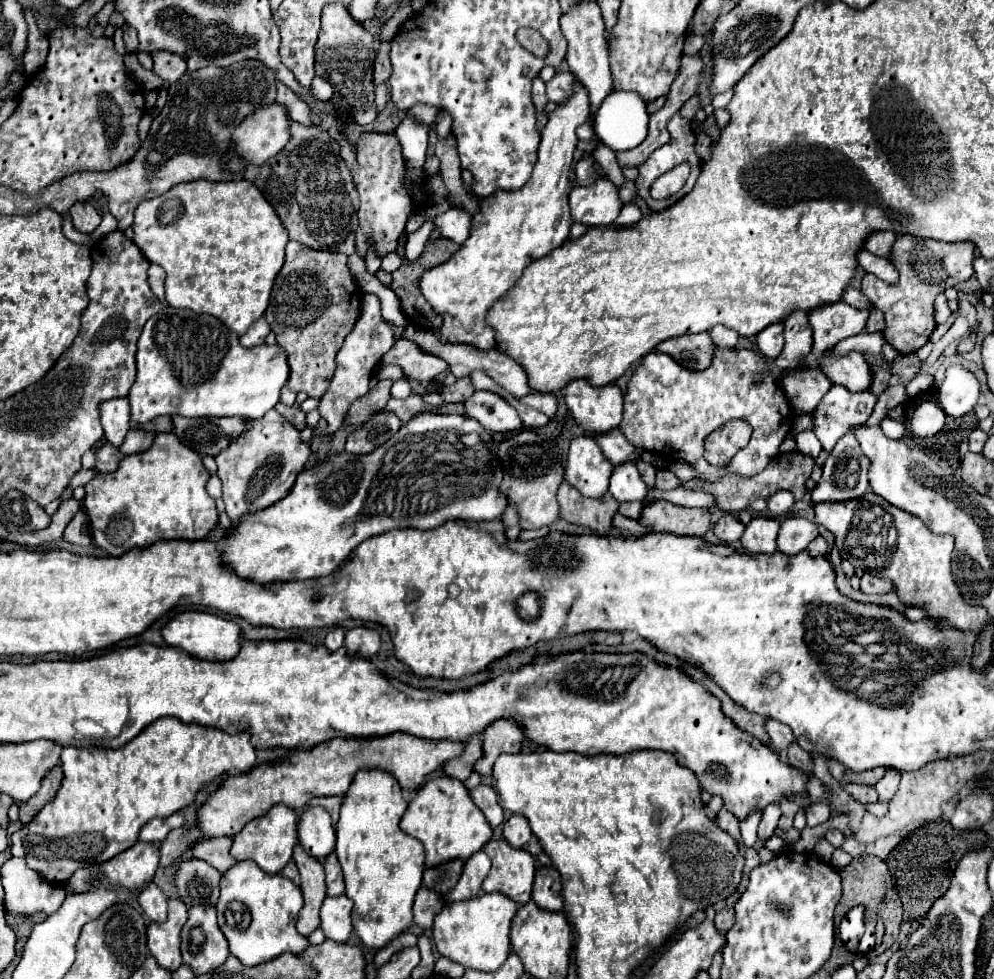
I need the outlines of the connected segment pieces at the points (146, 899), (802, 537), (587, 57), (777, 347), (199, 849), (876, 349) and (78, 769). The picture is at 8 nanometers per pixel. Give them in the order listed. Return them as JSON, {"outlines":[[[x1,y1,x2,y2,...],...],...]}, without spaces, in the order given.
{"outlines":[[[150,883,144,889,144,893,138,897,138,903,140,903,142,911,146,913,146,917,150,921,166,921,166,917,168,917,168,901,166,901,164,893,154,883]],[[788,517,780,523,780,529,778,529,778,537,776,537,778,551,786,555,796,555,804,551,808,543,816,537,818,537,816,523,802,517]],[[578,1,572,5,560,19,562,33,568,41,566,61,570,65,570,71,574,77,588,89,590,95,590,107,594,109,604,101,608,93,612,93,612,77,610,77,610,63,608,63,608,49,606,49,606,27,602,21,602,13,598,3,594,1]],[[768,325,768,329,764,329,764,333,756,335,758,349,766,357,774,359,774,357,780,355,780,351,784,347,784,335,782,335,782,331,784,331,784,325]],[[220,837,220,839,206,839,198,843,192,851,196,859,208,861,212,867,224,873,236,863,230,855,230,847,232,847,232,837]],[[858,333,854,337,842,339,834,349,832,357,844,357,850,351,860,351,866,355,880,355,884,345,884,335,882,333]],[[174,717,156,719,138,737,118,749,106,747,64,747,62,771,64,781,54,801,44,805,32,823,12,833,10,851,14,857,26,857,28,867,38,871,48,883,64,885,78,869,100,865,114,855,126,851,138,841,144,823,154,817,168,817,196,799,196,793,228,771,246,773,254,767,256,753,250,743,250,733,226,735,220,729,182,723]]]}

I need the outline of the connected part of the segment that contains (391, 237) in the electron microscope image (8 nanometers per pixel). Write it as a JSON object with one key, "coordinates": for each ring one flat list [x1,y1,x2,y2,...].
{"coordinates":[[362,133,356,143,356,165,352,169,352,181,360,195,360,209,358,209,360,225,356,229,356,253,362,259,366,259,368,247,374,247,378,257,384,257,384,255,396,251,398,237,404,233,410,213,418,211,428,201,428,195,422,201,412,199,412,195,404,189,404,179,406,179,406,161,402,157,402,147,400,147,400,141,396,139,396,135,394,133]]}

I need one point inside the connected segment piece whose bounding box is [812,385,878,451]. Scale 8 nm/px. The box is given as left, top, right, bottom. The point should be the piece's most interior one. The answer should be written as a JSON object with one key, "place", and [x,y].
{"place":[840,409]}

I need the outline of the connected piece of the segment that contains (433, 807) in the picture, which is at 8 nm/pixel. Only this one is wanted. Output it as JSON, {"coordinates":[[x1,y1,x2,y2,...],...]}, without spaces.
{"coordinates":[[438,777,430,779,416,797,408,803,408,809,400,821,400,827,422,841,426,849,426,867,434,867,452,859,466,861,492,839,492,827,488,825,484,813,480,813,474,801,468,795,468,789,452,779,452,777]]}

